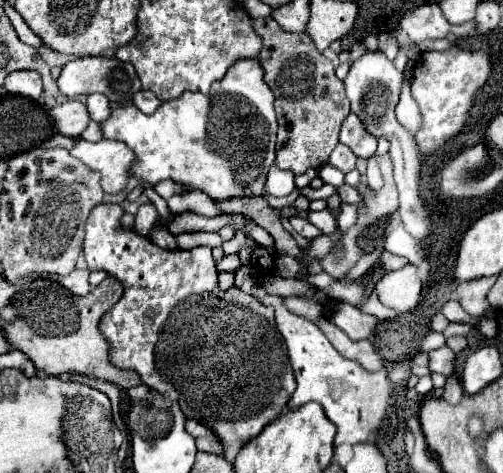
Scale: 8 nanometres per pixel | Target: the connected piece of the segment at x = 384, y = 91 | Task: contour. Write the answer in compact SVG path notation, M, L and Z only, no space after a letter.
M366 52L358 60L352 62L352 68L348 76L344 78L346 94L352 104L352 112L362 120L364 128L376 136L376 138L386 138L390 140L389 155L394 167L394 179L399 192L398 216L406 230L420 242L428 236L428 226L430 226L430 216L424 208L420 189L420 152L417 143L414 142L410 132L396 120L394 108L400 98L400 88L402 88L402 72L394 68L394 64L382 54Z

